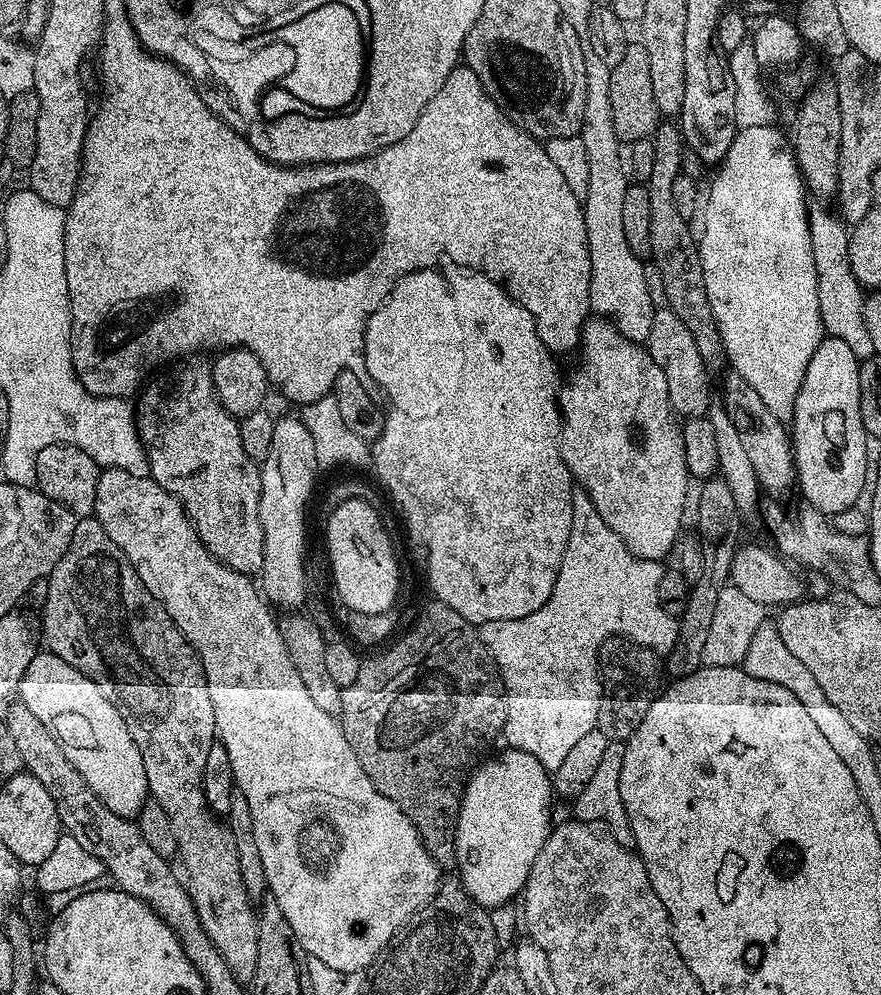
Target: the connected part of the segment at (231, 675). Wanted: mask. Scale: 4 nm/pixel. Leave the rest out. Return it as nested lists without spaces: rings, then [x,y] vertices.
[[[106,468],[101,471],[98,478],[94,518],[100,523],[110,542],[114,542],[114,546],[122,550],[126,559],[136,569],[141,570],[145,586],[152,591],[154,598],[166,610],[166,614],[170,614],[180,633],[188,639],[188,645],[200,657],[204,677],[210,686],[210,702],[214,706],[214,722],[219,743],[224,744],[226,754],[230,754],[232,778],[238,791],[246,796],[247,805],[250,806],[255,845],[258,846],[259,857],[262,858],[267,891],[278,902],[282,914],[286,914],[286,922],[290,922],[298,942],[309,956],[318,958],[318,962],[326,962],[326,966],[334,966],[334,970],[364,972],[371,968],[376,955],[394,939],[397,930],[415,912],[425,908],[440,888],[442,870],[436,865],[434,858],[426,854],[426,846],[422,846],[422,838],[418,838],[414,822],[410,822],[410,818],[406,818],[406,814],[402,814],[402,810],[398,810],[398,806],[394,806],[390,798],[378,794],[374,782],[366,778],[366,770],[362,770],[362,762],[358,762],[354,750],[350,750],[350,742],[346,742],[346,734],[340,728],[339,719],[326,714],[326,710],[318,710],[317,704],[310,699],[306,686],[302,686],[302,678],[298,678],[298,670],[294,670],[294,662],[290,662],[290,654],[286,654],[286,642],[282,642],[277,617],[272,617],[273,609],[266,603],[257,585],[255,588],[249,577],[226,567],[223,562],[214,559],[208,553],[206,546],[198,538],[196,527],[184,513],[180,501],[174,499],[165,488],[158,486],[151,478],[134,478],[134,474],[126,474],[126,470],[121,468]]]

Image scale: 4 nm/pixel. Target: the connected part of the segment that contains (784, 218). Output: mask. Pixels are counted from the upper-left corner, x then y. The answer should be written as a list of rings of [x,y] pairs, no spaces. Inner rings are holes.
[[[772,124],[755,126],[750,129],[739,129],[729,152],[725,154],[722,163],[719,165],[720,173],[712,180],[712,189],[707,189],[704,206],[704,229],[699,229],[698,243],[700,246],[700,257],[702,258],[702,274],[706,278],[706,298],[710,302],[712,317],[716,319],[716,328],[720,332],[720,337],[724,343],[724,355],[727,363],[754,390],[758,393],[758,398],[766,402],[770,414],[774,414],[778,419],[788,422],[794,414],[794,402],[798,398],[798,390],[802,386],[802,378],[806,378],[806,366],[810,366],[810,358],[814,358],[814,350],[825,338],[824,323],[822,314],[818,310],[818,273],[814,270],[814,250],[810,250],[810,226],[808,225],[808,213],[810,204],[804,201],[806,195],[806,185],[800,168],[796,163],[796,155],[793,152],[793,145],[789,137],[783,136]]]

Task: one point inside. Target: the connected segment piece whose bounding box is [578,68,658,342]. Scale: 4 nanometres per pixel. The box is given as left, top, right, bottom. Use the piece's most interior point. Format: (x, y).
(619, 292)

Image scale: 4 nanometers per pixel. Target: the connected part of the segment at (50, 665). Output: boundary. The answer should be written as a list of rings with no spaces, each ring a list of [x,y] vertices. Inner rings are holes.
[[[41,650],[22,678],[18,700],[30,706],[38,722],[54,734],[66,758],[74,762],[74,770],[86,778],[86,786],[98,794],[103,804],[119,816],[136,818],[139,815],[150,800],[142,754],[130,730],[126,730],[122,714],[114,710],[114,702],[110,702],[86,674],[74,670],[70,662],[62,662],[53,652]]]

